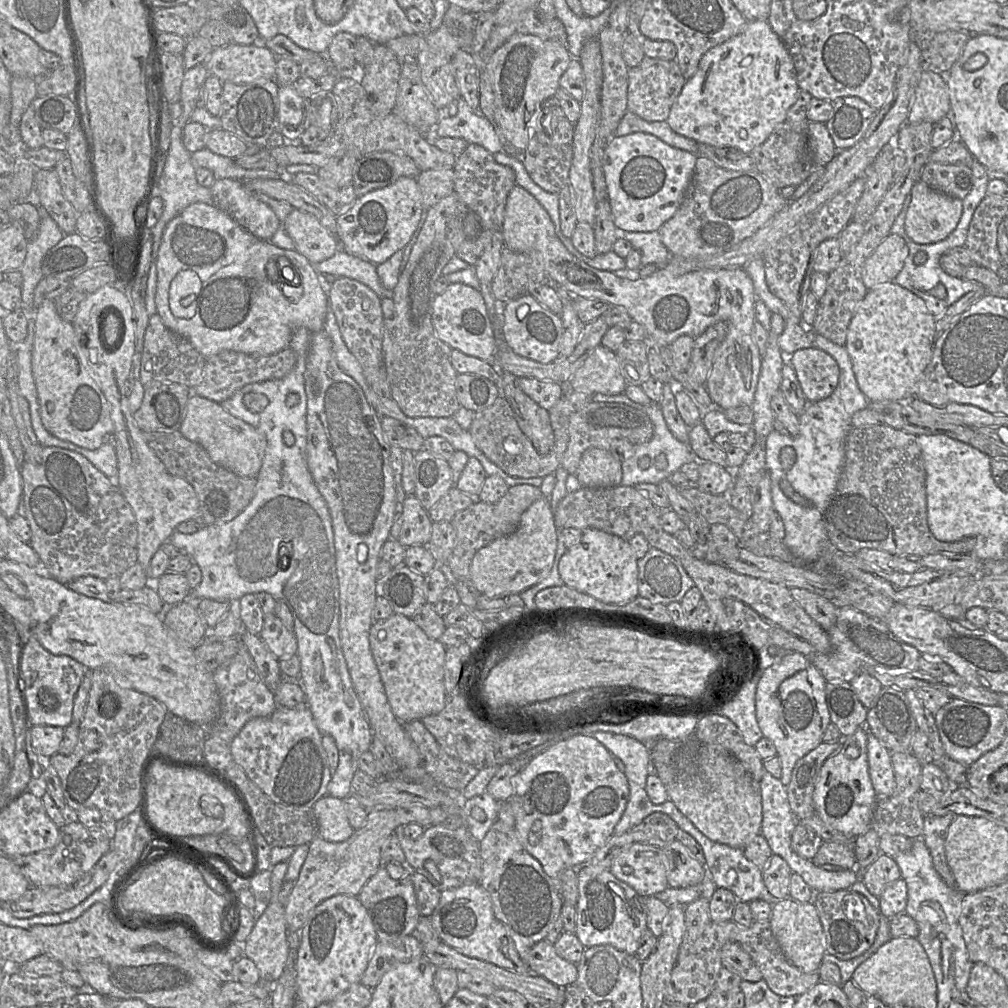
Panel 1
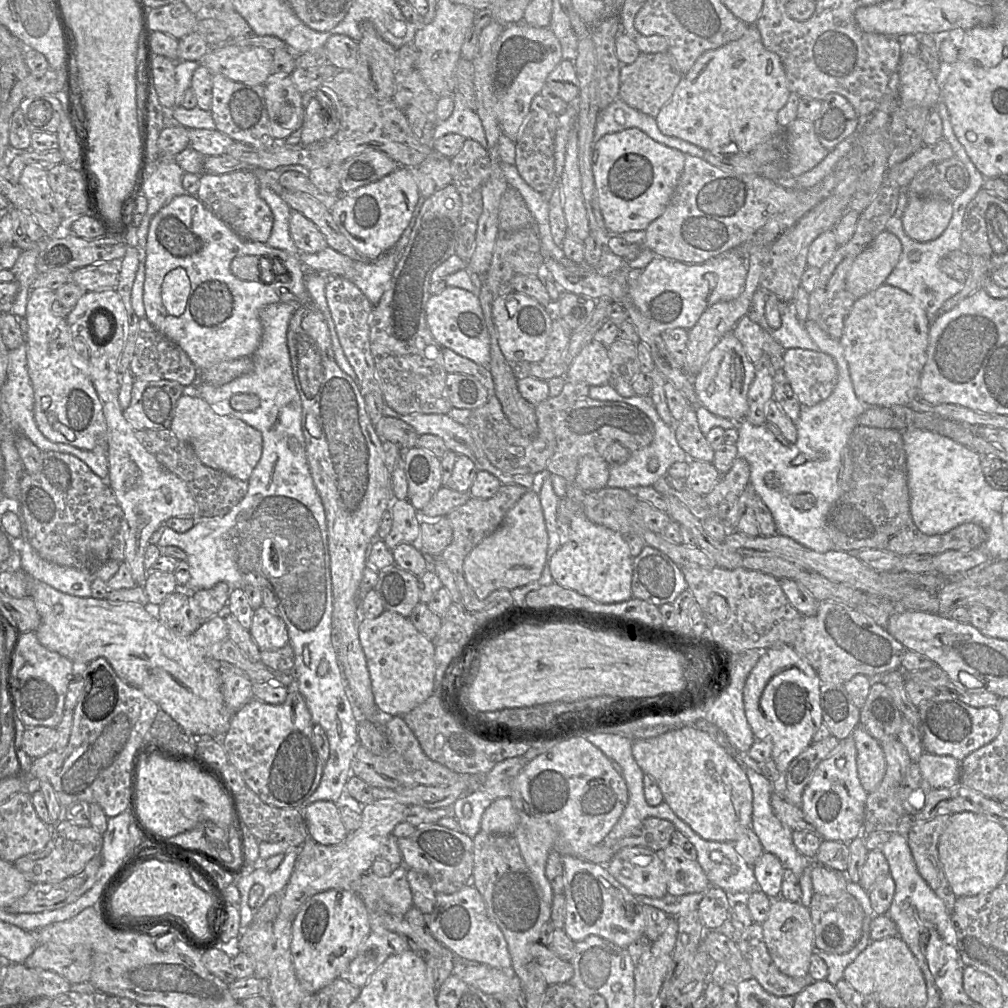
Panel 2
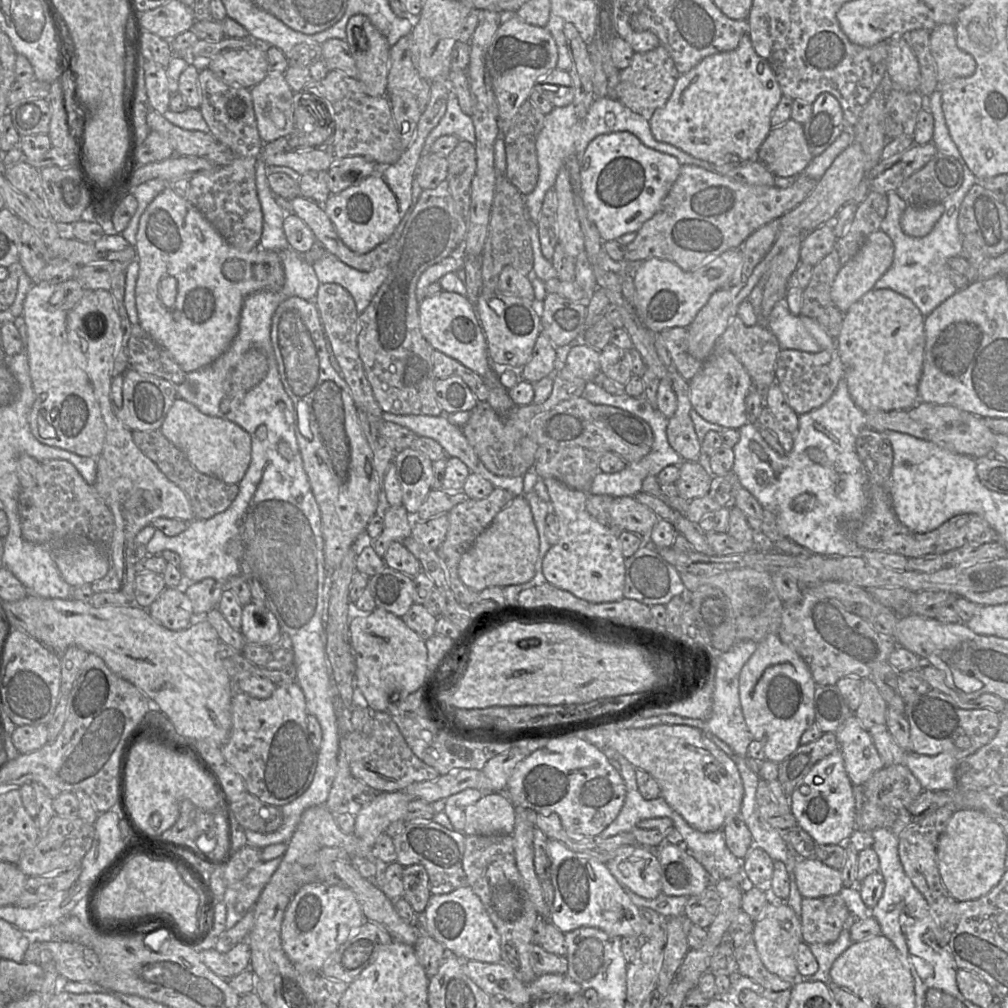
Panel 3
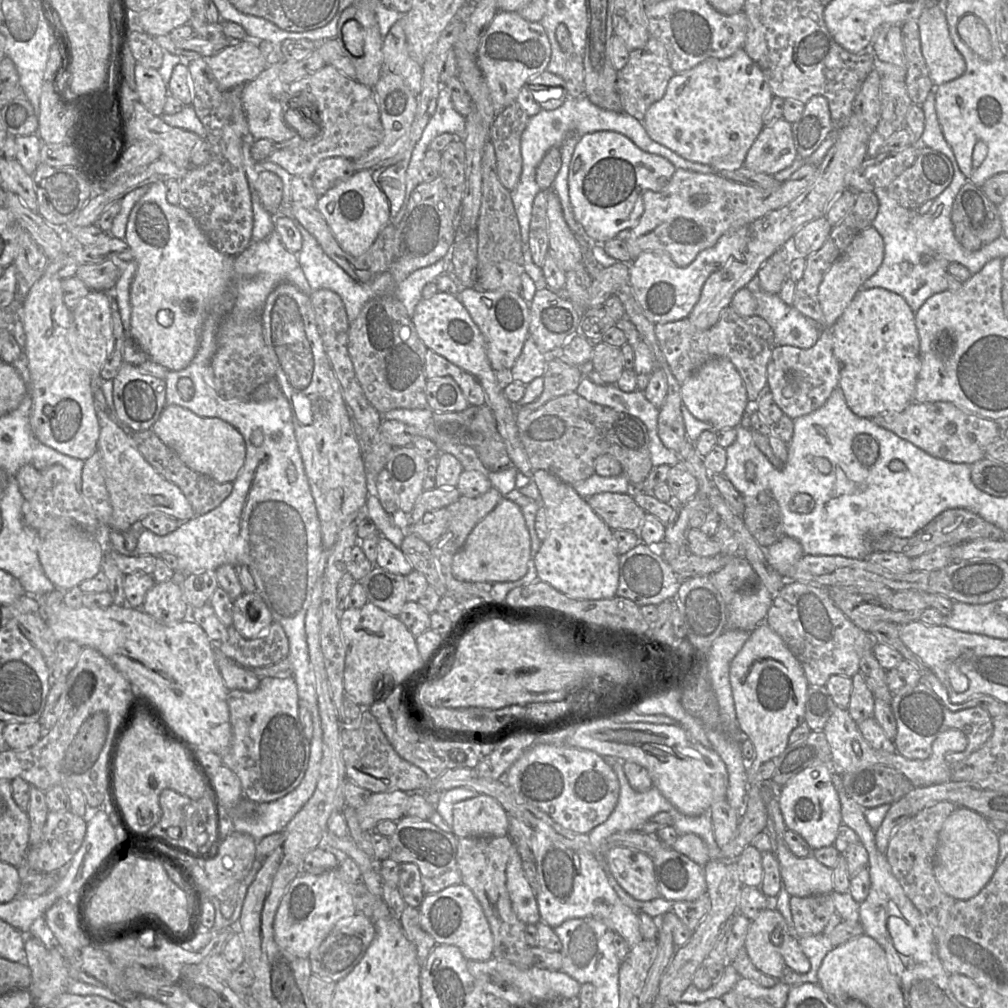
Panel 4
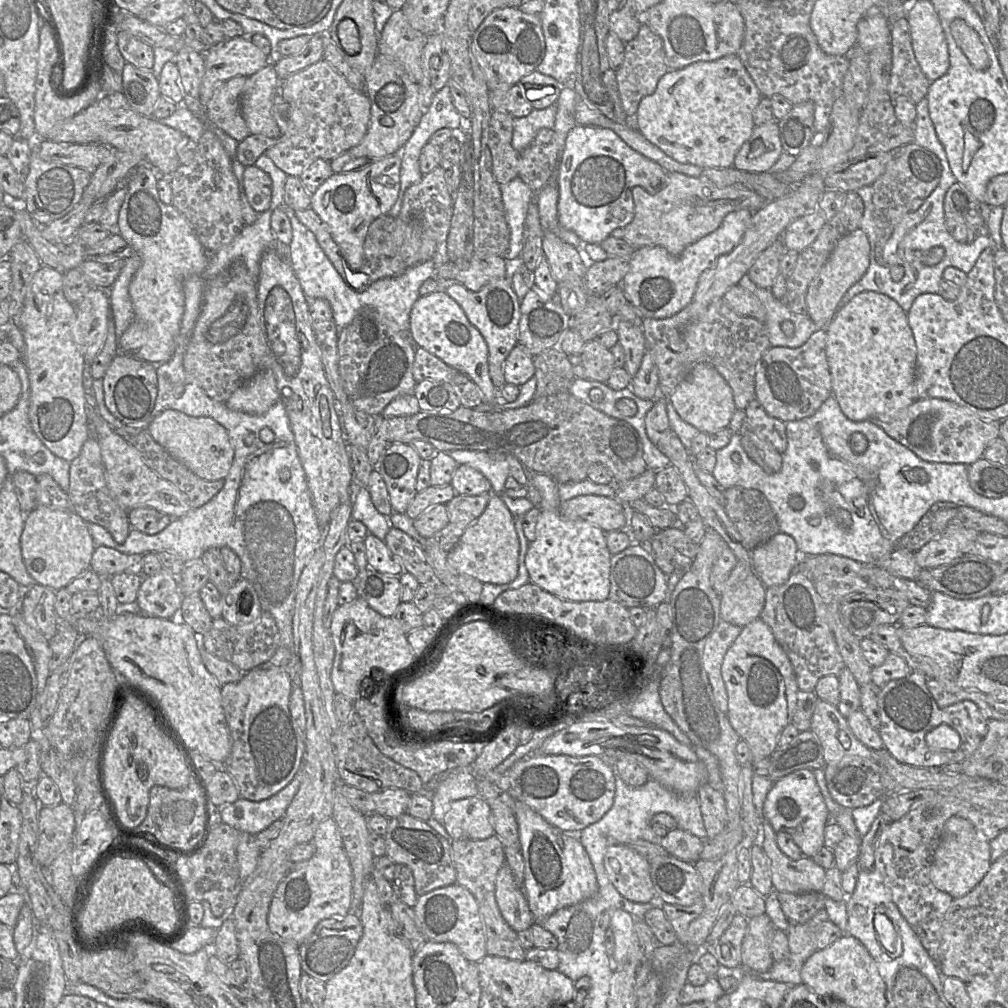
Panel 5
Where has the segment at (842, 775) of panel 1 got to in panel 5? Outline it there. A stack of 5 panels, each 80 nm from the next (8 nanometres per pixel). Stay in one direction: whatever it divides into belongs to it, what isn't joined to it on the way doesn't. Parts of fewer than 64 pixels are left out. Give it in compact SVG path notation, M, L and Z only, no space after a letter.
M801 769L775 782L763 804L763 818L775 832L790 834L803 857L811 858L823 846L824 828L831 821L831 815L816 782L814 771Z

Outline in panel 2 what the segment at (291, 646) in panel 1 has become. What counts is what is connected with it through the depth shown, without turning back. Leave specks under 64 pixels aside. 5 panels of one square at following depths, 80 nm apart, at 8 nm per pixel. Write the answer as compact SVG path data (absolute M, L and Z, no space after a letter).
M264 607L254 610L249 632L261 651L277 650L290 643L283 621Z

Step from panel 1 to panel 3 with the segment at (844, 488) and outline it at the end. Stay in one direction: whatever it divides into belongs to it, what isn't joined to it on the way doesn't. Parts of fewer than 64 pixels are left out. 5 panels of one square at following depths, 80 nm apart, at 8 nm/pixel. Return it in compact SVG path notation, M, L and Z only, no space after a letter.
M870 428L862 429L856 437L856 452L866 469L869 483L869 507L854 541L862 550L876 550L916 558L929 554L940 554L969 544L984 544L999 541L997 532L976 514L959 514L927 533L916 533L904 526L896 517L888 491L888 479L893 467L893 449L884 433Z

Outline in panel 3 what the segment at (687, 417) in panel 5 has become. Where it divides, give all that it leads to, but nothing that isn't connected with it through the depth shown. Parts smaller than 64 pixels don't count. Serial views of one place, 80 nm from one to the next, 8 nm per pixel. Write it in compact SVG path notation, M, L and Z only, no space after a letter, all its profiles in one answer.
M729 350L712 351L698 373L689 380L692 408L706 421L726 428L739 429L747 423L745 398L752 388L752 380L743 364Z

